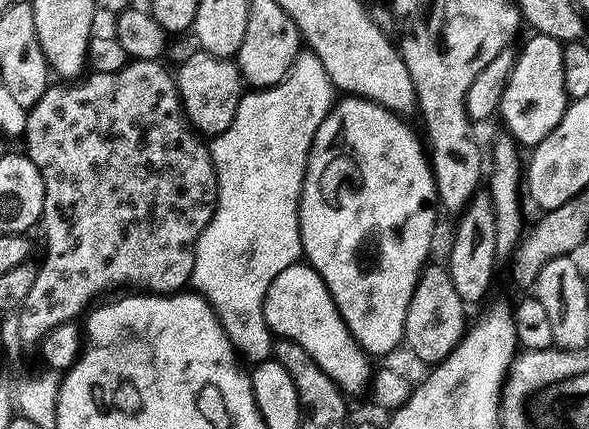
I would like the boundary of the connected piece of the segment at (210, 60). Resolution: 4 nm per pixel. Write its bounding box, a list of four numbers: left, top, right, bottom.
[176,49,244,136]

